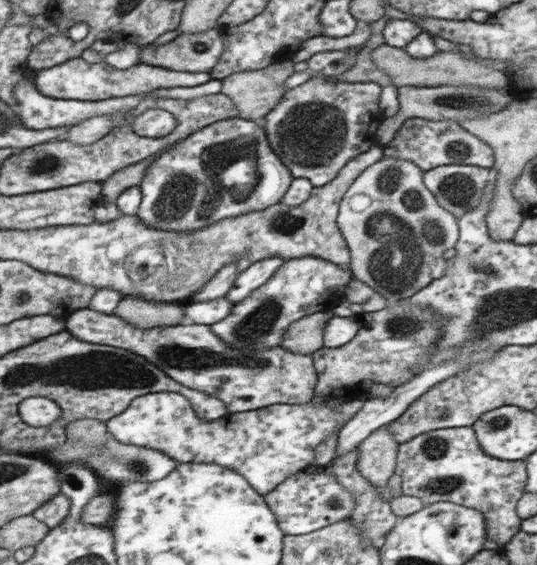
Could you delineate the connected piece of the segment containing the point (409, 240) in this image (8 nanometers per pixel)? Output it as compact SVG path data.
M385 154L377 163L371 164L366 168L366 172L362 171L362 176L358 175L358 184L354 184L354 188L350 189L350 196L346 196L346 200L342 201L342 220L337 220L337 224L342 224L342 232L346 232L346 242L350 244L349 252L354 252L354 276L360 282L367 284L370 288L376 289L382 297L389 302L397 303L410 296L417 295L419 291L429 286L434 281L430 277L430 272L436 264L436 260L442 257L442 253L449 248L456 246L460 240L460 220L446 209L436 197L426 188L424 183L424 170L421 169L413 161L408 159L398 159L396 157L387 157Z

